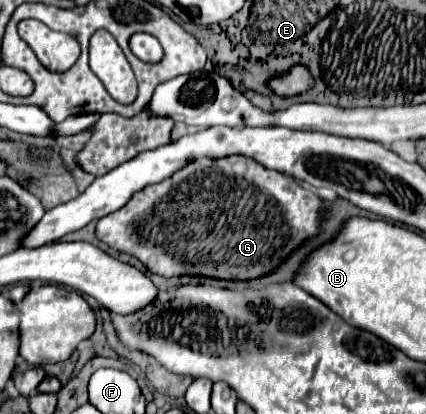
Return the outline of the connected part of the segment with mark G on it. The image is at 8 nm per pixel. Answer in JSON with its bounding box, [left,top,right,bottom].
[96,157,322,279]

